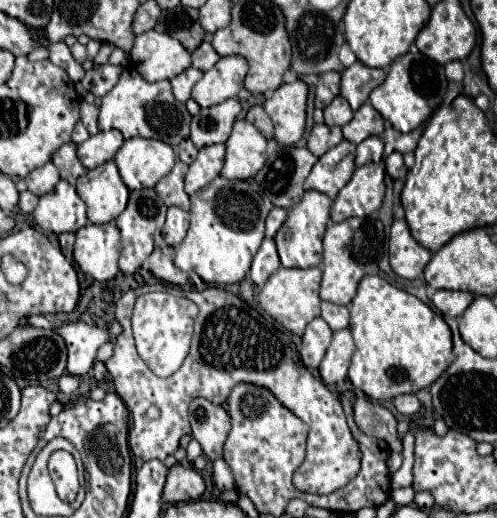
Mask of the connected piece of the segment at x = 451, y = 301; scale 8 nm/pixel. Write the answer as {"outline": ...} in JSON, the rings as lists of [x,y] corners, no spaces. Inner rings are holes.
{"outline":[[[436,291],[432,295],[432,303],[446,317],[460,317],[472,301],[474,301],[474,295],[468,291]]]}

